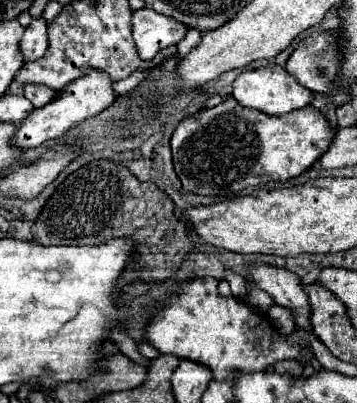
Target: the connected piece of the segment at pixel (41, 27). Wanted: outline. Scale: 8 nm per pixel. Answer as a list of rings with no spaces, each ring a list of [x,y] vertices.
[[[32,18],[30,26],[24,30],[20,40],[20,50],[26,60],[38,60],[48,48],[48,22],[40,18]]]

